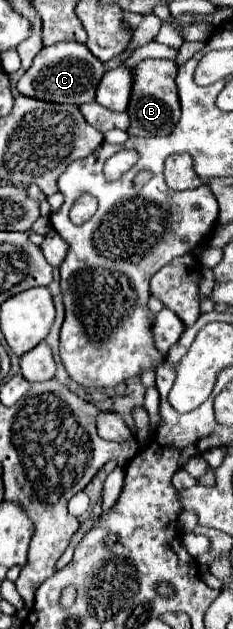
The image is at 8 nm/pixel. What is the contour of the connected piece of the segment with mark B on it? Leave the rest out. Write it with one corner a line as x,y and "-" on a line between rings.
144,59
132,67
134,71
134,87
132,97
128,103
128,115
130,115
130,127
128,135
168,135
172,133
176,121
180,119
180,101
176,91
176,63
168,59

